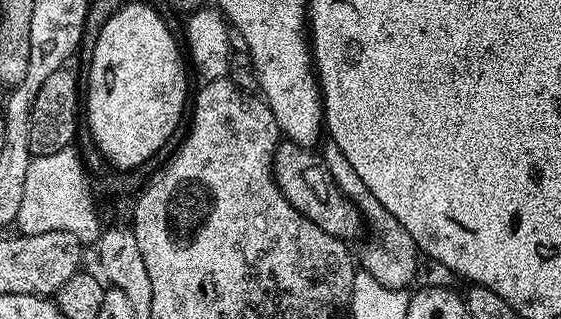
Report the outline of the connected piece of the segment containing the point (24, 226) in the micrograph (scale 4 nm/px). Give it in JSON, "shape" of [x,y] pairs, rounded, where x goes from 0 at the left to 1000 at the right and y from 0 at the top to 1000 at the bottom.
{"shape":[[[132,455],[114,461],[98,483],[59,489],[45,549],[45,589],[29,683],[29,712],[39,737],[125,730],[148,765],[178,749],[184,702],[180,671],[159,596],[155,552]]]}

